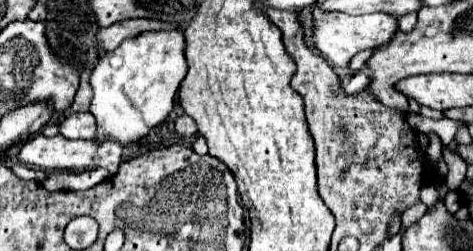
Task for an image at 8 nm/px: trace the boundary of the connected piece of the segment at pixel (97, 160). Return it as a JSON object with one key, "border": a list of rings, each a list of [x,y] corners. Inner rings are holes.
{"border":[[[37,134],[37,136],[31,136],[21,146],[17,158],[23,164],[43,168],[43,170],[91,170],[91,168],[103,166],[113,176],[119,170],[121,154],[123,154],[123,148],[117,146],[117,142],[101,142],[101,146],[97,146],[97,142],[93,140],[67,140],[67,138],[61,138],[59,134],[53,138],[45,138],[43,134]]]}

